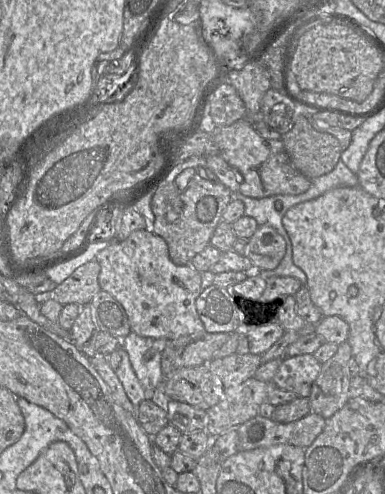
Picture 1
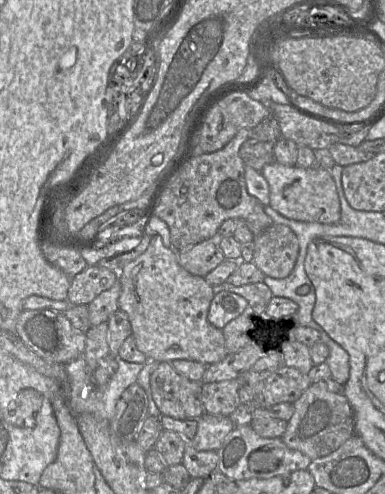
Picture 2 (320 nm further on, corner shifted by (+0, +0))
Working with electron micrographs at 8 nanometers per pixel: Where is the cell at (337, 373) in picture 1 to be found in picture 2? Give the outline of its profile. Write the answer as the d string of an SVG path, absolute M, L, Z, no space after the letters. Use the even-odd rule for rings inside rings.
M327 380L311 385L293 403L294 413L281 437L284 444L311 460L327 456L355 434L354 412L344 394L326 389Z

